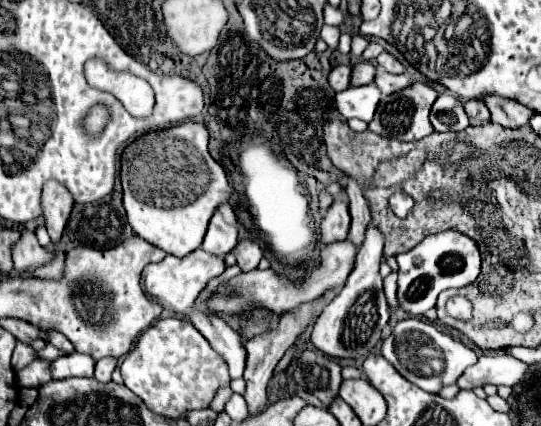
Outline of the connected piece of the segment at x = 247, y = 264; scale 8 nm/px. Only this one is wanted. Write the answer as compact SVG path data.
M240 240L238 246L234 248L234 252L236 252L238 266L240 266L244 272L256 268L258 262L262 260L262 248L260 248L256 242L252 242L252 240Z

